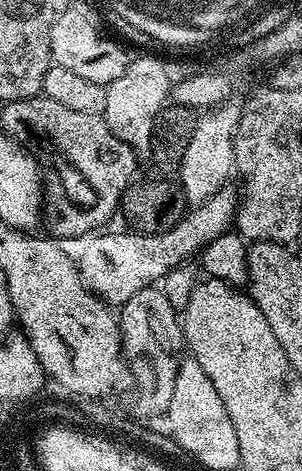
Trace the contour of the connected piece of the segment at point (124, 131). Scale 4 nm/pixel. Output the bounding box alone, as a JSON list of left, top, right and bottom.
[104,55,165,154]

